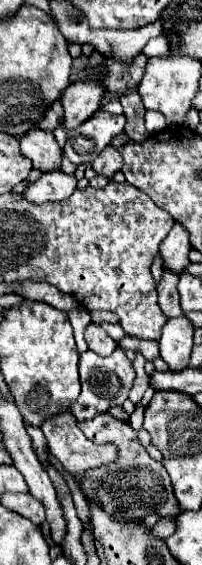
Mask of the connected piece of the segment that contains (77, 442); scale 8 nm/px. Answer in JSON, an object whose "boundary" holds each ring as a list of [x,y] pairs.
{"boundary":[[[60,416],[60,420],[48,420],[42,428],[50,454],[64,466],[76,482],[84,478],[88,468],[98,468],[118,460],[118,448],[114,444],[94,444],[84,436],[76,416]]]}

